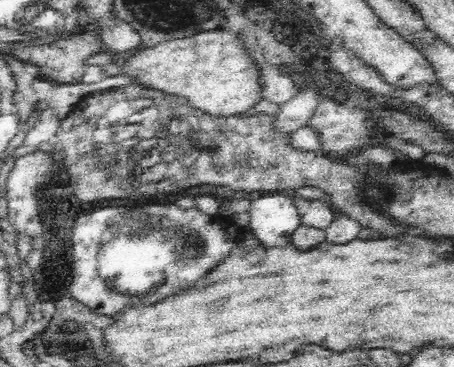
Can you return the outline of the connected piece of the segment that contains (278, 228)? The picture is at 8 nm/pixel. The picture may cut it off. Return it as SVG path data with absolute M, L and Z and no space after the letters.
M280 194L261 196L250 201L248 229L264 248L284 247L300 226L299 216L291 200Z

